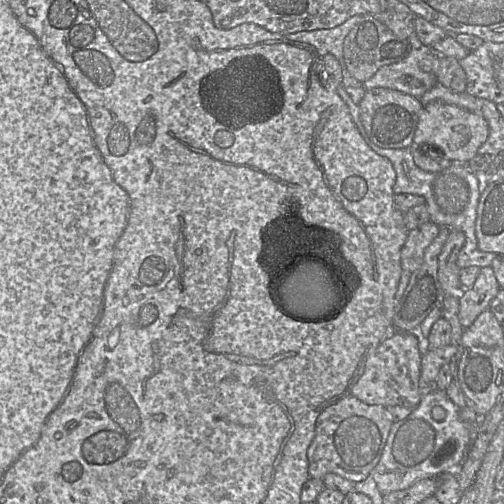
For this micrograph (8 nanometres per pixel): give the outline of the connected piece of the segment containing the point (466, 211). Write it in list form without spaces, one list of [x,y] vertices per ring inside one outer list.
[[[342,83],[338,86],[336,91],[348,106],[351,117],[367,145],[374,152],[391,161],[396,172],[396,181],[393,186],[394,194],[407,193],[424,197],[430,213],[430,221],[437,224],[439,227],[447,227],[451,230],[459,230],[464,233],[465,244],[459,251],[457,258],[459,268],[462,269],[470,266],[483,268],[491,266],[497,254],[493,252],[483,252],[478,248],[476,219],[481,196],[480,182],[477,175],[467,168],[467,163],[452,163],[439,172],[426,172],[416,166],[410,148],[389,149],[378,146],[365,131],[360,119],[359,106],[353,103]]]

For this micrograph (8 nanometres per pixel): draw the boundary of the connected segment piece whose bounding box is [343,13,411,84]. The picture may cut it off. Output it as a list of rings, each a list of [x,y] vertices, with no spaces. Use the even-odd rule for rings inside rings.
[[[370,13],[364,14],[344,39],[344,62],[349,74],[357,81],[365,82],[381,67],[397,63],[406,58],[411,50],[408,38],[395,35],[383,22]]]

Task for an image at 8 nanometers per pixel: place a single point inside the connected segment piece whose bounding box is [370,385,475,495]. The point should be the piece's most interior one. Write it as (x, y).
(432, 441)

